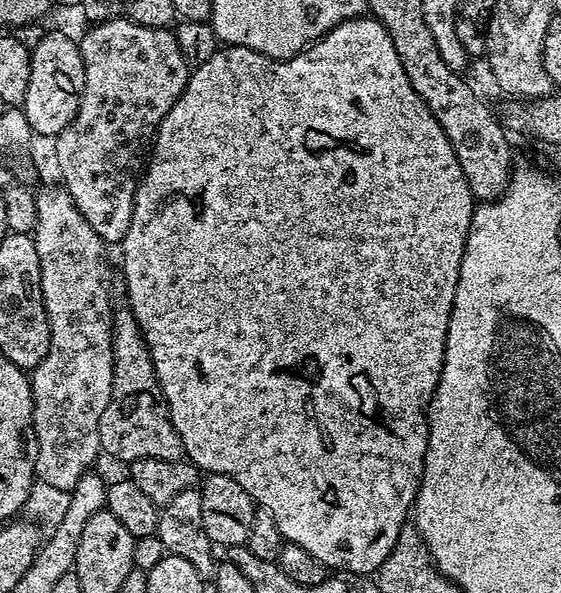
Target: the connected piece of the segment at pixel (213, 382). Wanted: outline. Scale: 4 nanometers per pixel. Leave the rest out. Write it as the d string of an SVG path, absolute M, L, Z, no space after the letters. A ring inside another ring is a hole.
M359 16L359 17L357 17L357 18L349 18L349 19L348 19L348 20L347 20L347 21L344 21L344 22L339 22L339 23L337 23L337 25L336 25L336 26L335 26L335 27L334 27L334 29L332 29L332 30L329 30L329 31L328 31L328 33L327 33L327 34L325 34L325 35L324 35L324 37L323 37L323 38L321 38L321 39L319 39L319 40L317 40L317 41L315 41L315 42L313 42L313 43L312 43L312 45L311 45L311 46L309 46L309 47L307 47L307 49L305 49L305 50L304 50L304 51L303 51L303 52L301 52L301 53L299 53L299 54L295 54L295 56L293 56L293 58L281 58L281 59L279 59L279 60L277 60L277 59L274 59L274 58L267 58L267 57L266 57L266 55L264 55L264 54L259 54L259 53L258 53L258 52L254 52L254 51L253 51L253 50L251 50L251 49L250 49L250 48L246 48L246 47L245 47L245 46L229 46L229 45L225 45L225 46L224 46L224 47L223 47L223 48L220 48L220 49L217 49L217 50L216 50L216 51L215 51L215 52L214 52L214 53L212 53L212 55L211 55L211 56L210 56L210 58L209 58L209 59L206 59L206 61L205 61L205 62L201 62L201 63L199 63L199 65L197 65L197 66L196 66L196 67L195 67L195 69L193 69L193 70L192 70L192 71L191 71L191 73L189 73L189 75L188 75L188 83L187 83L187 84L186 84L186 88L185 88L185 89L184 89L184 91L183 91L183 92L182 92L182 96L181 96L181 97L180 97L180 98L179 98L179 99L178 99L178 100L177 100L177 102L175 102L175 103L174 103L174 104L173 104L173 105L172 105L172 107L171 107L171 108L170 108L170 112L169 112L169 113L168 113L168 114L167 114L167 116L166 116L166 117L165 117L165 118L163 118L163 120L161 120L161 122L160 122L160 129L159 129L159 130L157 130L157 131L156 131L156 133L155 133L155 135L154 135L154 145L153 145L153 146L152 146L152 147L151 147L151 150L150 150L150 158L151 158L151 154L152 154L152 163L150 163L150 164L149 164L149 166L148 166L148 171L146 171L146 172L145 172L145 174L144 174L144 179L143 179L143 178L142 178L142 177L141 177L141 178L140 178L140 179L139 179L139 182L138 182L138 185L137 185L137 188L136 188L136 199L135 199L135 200L134 200L134 210L133 210L133 212L132 212L132 219L131 219L131 220L130 220L130 228L126 228L126 236L125 236L125 237L124 237L124 241L123 241L123 243L122 243L122 249L124 249L124 286L125 286L125 288L126 288L126 289L128 289L128 298L126 298L126 302L127 302L127 305L129 305L129 306L131 306L131 308L132 308L132 314L133 314L133 316L135 316L135 318L136 318L136 319L137 319L137 320L138 320L138 324L139 324L139 325L140 325L140 331L141 331L141 332L142 332L142 336L143 336L143 337L144 337L144 342L145 342L145 343L146 343L146 345L148 345L148 351L149 351L149 352L150 352L150 356L151 356L151 357L152 357L152 363L153 363L153 364L154 364L154 368L155 368L155 369L156 369L156 380L157 380L157 382L159 382L159 383L160 383L160 387L161 387L161 388L162 388L162 392L163 392L163 393L164 393L164 398L165 398L165 399L166 399L166 401L167 401L167 402L168 402L168 415L170 415L170 417L171 417L171 418L172 418L172 423L173 423L173 424L174 424L174 428L175 428L175 429L176 429L176 431L177 431L177 432L178 432L178 436L179 436L179 437L180 437L180 439L181 439L181 440L182 440L182 444L183 444L183 445L184 445L184 452L185 452L185 455L186 455L186 458L187 458L187 461L190 461L190 462L193 462L193 464L195 464L195 465L196 465L196 467L198 467L198 468L199 468L199 469L200 469L200 470L201 470L201 471L204 471L204 472L207 472L207 473L208 473L208 474L225 474L225 475L226 475L226 476L230 476L230 477L231 477L231 478L233 478L233 479L234 479L234 480L238 480L238 484L242 484L242 488L246 488L246 492L247 492L247 493L248 493L248 495L250 495L250 497L252 497L252 501L253 501L253 502L255 502L255 503L256 503L256 505L257 505L257 507L259 507L259 509L262 509L262 510L268 510L268 511L269 511L269 512L270 512L270 516L274 516L274 524L278 524L278 532L279 532L279 533L280 533L280 537L281 537L281 539L283 539L283 541L284 541L284 542L293 542L293 543L294 543L294 544L298 544L298 548L306 548L306 552L310 552L310 556L314 556L314 560L322 560L322 564L323 564L323 565L324 565L324 566L327 566L327 567L328 567L328 569L329 569L329 571L332 571L332 572L343 572L343 573L344 573L344 574L345 574L345 575L348 575L348 574L356 574L356 575L352 575L352 576L372 576L372 575L375 575L375 573L376 573L376 569L377 569L377 568L379 568L379 567L380 567L380 565L381 565L381 564L382 564L382 560L386 560L386 556L390 556L390 548L394 548L394 540L398 540L398 532L399 532L399 531L400 531L400 530L401 530L401 529L402 529L402 527L403 527L403 526L405 526L405 525L406 525L406 523L407 523L407 522L408 522L408 521L409 521L409 518L410 518L410 511L411 511L411 510L412 510L412 509L413 509L413 506L414 506L414 503L415 503L415 501L416 501L416 490L417 490L417 488L418 488L418 487L419 487L419 486L420 486L420 477L421 477L421 476L422 476L422 468L423 468L423 467L424 467L424 453L425 453L425 452L426 452L426 448L427 448L427 447L428 447L428 415L427 415L427 413L426 413L426 411L427 411L427 408L428 408L428 404L429 404L429 402L431 402L431 401L432 401L432 394L433 394L433 392L435 392L435 390L436 390L436 385L437 385L437 384L438 384L438 380L439 380L439 379L440 379L440 373L441 373L441 372L442 372L442 368L443 368L443 367L444 367L444 345L445 345L445 344L446 344L446 336L447 336L447 335L448 335L448 321L449 321L449 320L450 320L450 312L451 312L451 311L452 311L452 305L453 305L453 304L454 304L454 292L455 292L455 291L456 291L456 285L457 285L457 284L458 284L458 272L459 272L459 271L460 271L460 260L461 260L461 258L462 258L462 252L463 252L463 251L464 251L464 244L465 244L465 240L466 240L466 236L467 236L467 235L468 235L468 228L469 228L469 224L470 224L470 223L472 223L472 211L473 211L473 209L474 209L474 199L473 199L473 197L472 197L472 190L471 190L471 189L470 189L470 188L469 188L469 186L468 186L468 181L467 181L467 180L466 180L466 176L465 176L465 175L464 175L464 173L463 173L463 172L462 172L462 164L458 164L458 156L454 156L454 148L450 148L450 140L446 140L446 132L442 132L442 128L441 128L441 127L440 127L440 125L439 125L439 124L438 124L438 120L434 120L434 116L433 116L433 115L432 115L432 113L431 113L431 112L430 112L430 108L426 108L426 104L425 104L425 103L424 103L424 102L423 102L423 101L422 101L422 100L421 100L421 98L420 98L420 97L419 97L419 96L418 96L418 92L414 92L414 88L413 88L413 87L412 87L412 85L411 85L411 84L410 84L410 80L409 80L409 79L408 79L408 77L407 77L407 76L406 76L406 68L402 68L402 60L398 60L398 52L394 52L394 44L393 44L393 43L392 43L392 41L391 41L391 40L390 40L390 36L389 36L389 35L388 35L388 33L387 33L387 32L386 32L386 28L382 28L382 24L381 24L381 23L380 23L380 22L378 22L378 21L376 21L376 19L375 19L375 18L373 18L373 17L371 17L371 16Z

